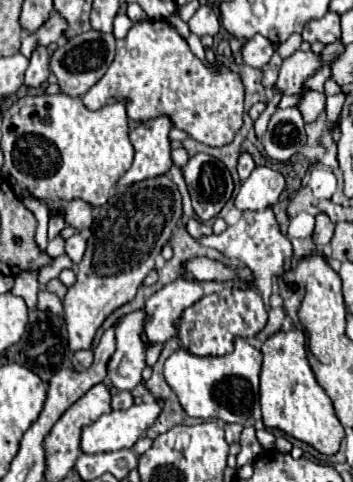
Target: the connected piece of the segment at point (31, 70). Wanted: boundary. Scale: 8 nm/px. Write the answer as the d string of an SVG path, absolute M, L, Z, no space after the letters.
M38 45L34 51L32 51L32 57L30 57L30 65L26 69L26 85L28 87L40 87L46 83L50 75L50 69L48 69L48 49Z

